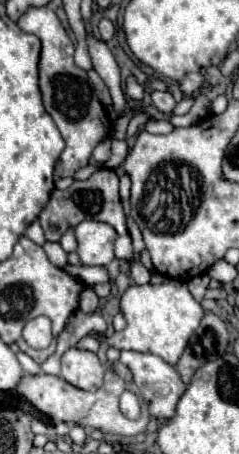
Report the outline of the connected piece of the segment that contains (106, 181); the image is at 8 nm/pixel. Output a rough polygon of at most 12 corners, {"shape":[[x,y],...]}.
{"shape":[[99,168],[53,190],[39,216],[49,242],[87,218],[127,234],[119,176]]}

